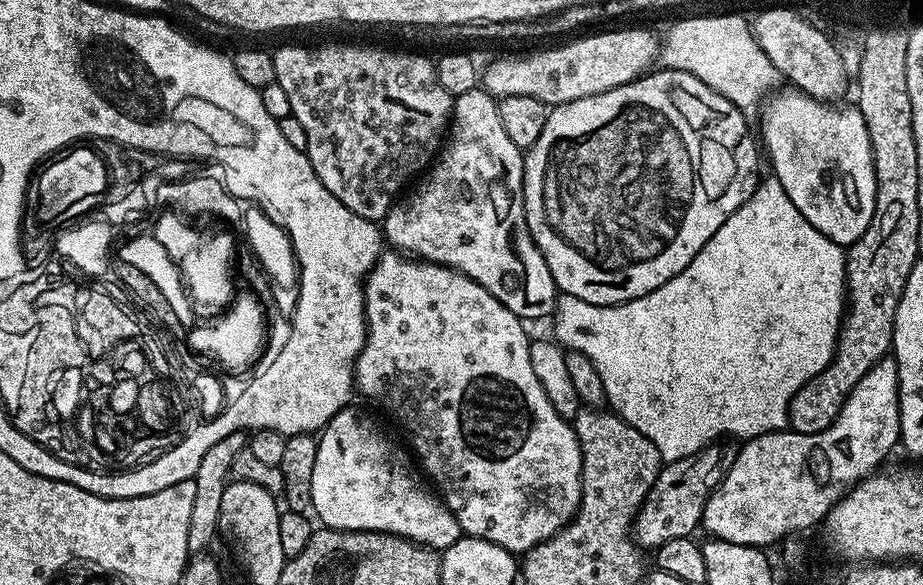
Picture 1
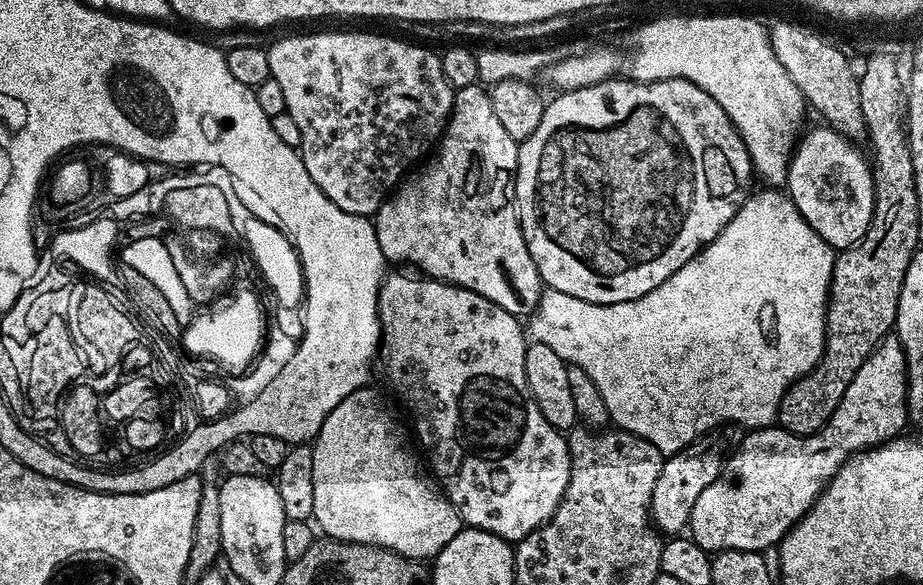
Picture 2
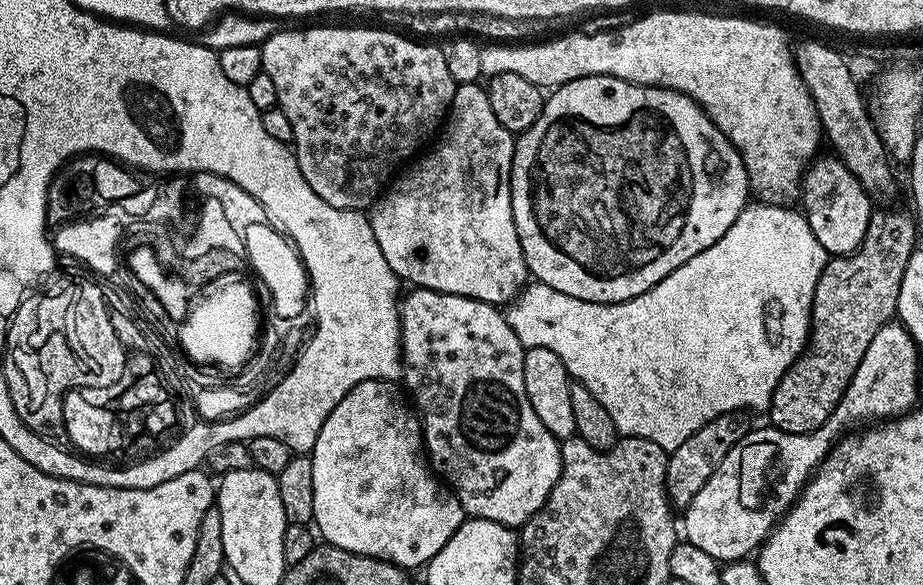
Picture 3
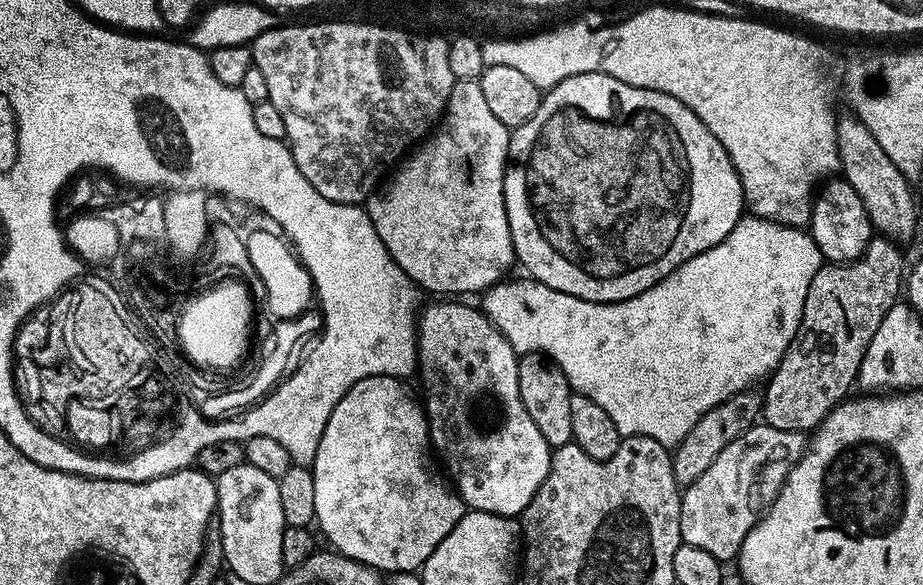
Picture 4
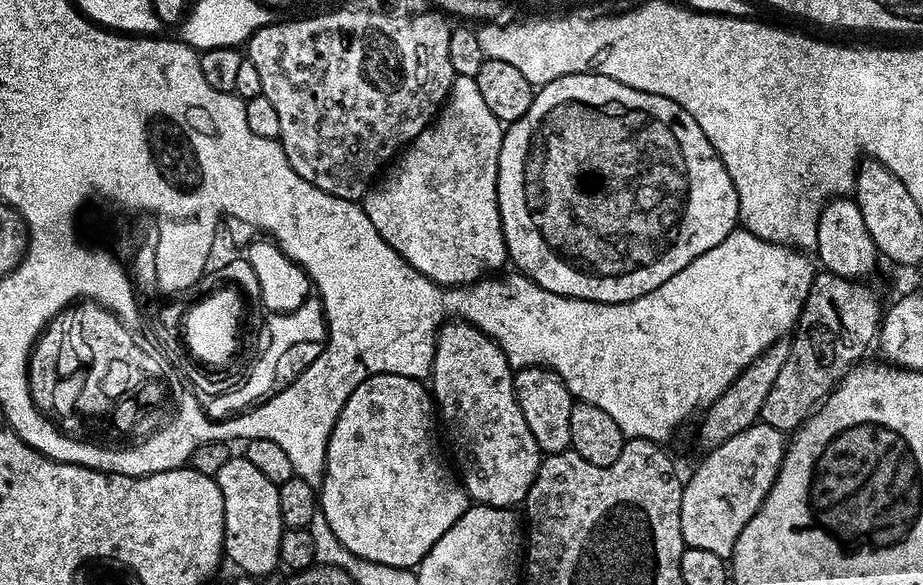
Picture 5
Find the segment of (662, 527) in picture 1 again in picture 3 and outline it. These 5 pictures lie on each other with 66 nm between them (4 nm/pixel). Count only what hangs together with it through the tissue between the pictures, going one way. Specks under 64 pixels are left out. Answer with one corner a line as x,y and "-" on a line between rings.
740,412
722,414
718,418
706,422
706,426
702,426
702,430
690,434
690,438
686,438
686,442
682,442
682,446
678,446
671,452
666,466
666,490
673,509
687,508
694,498
694,494
698,494
698,490
702,490
702,486
706,486
710,474
714,474
714,470
718,470
722,458
726,458
726,454
730,454
733,446
750,431
750,423
748,424
748,420
744,416
747,415

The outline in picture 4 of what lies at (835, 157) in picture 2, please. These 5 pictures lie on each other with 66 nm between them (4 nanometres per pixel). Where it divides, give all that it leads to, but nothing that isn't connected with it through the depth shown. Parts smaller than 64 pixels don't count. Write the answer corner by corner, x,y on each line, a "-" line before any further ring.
832,178
819,189
812,206
810,235
825,261
849,264
864,255
874,229
866,214
866,206
862,206
862,198
854,194
854,186
850,186
847,180

